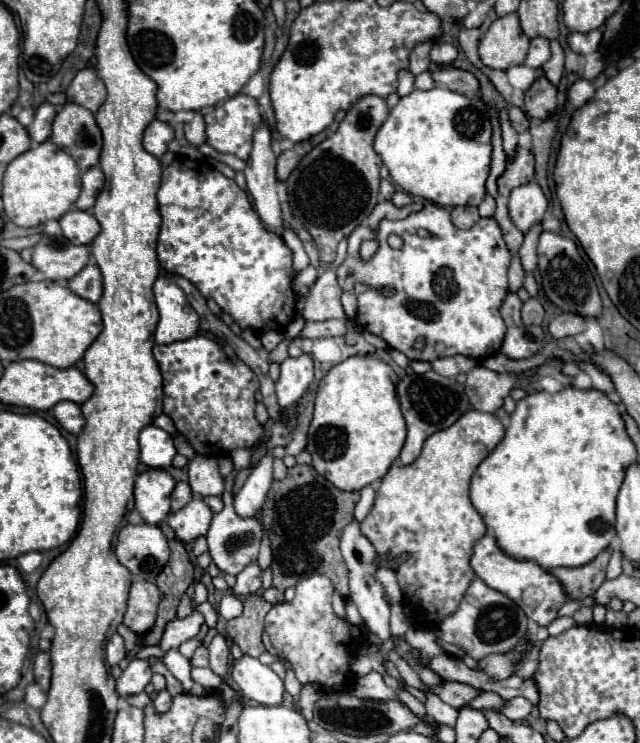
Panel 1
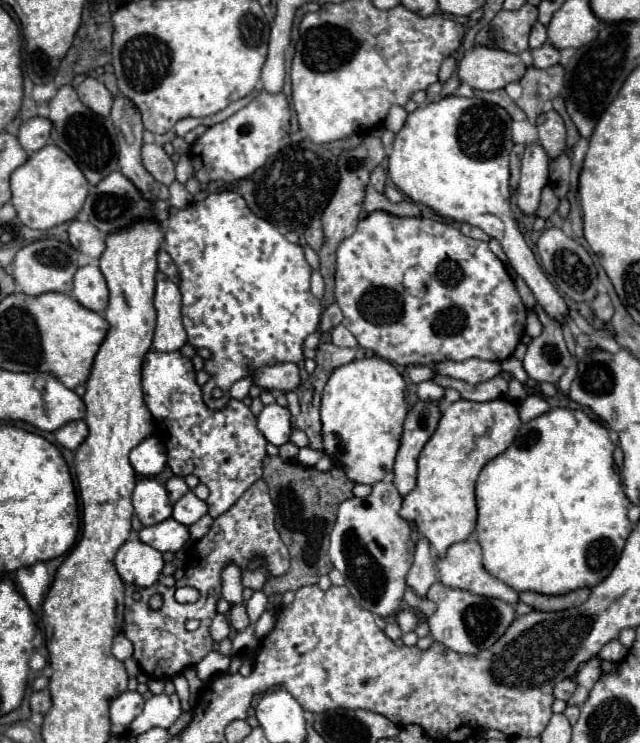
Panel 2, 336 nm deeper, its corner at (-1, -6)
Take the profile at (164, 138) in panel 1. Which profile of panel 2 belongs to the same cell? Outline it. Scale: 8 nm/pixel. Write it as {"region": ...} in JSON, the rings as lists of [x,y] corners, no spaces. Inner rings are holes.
{"region":[[[148,143],[142,147],[142,163],[148,169],[148,173],[156,181],[160,181],[162,185],[170,185],[176,179],[174,177],[174,163],[166,155],[164,147],[158,143]]]}

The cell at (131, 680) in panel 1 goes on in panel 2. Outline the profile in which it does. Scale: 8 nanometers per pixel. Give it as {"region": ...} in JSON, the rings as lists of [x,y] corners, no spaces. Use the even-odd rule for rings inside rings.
{"region":[[[126,691],[120,697],[116,697],[110,705],[110,721],[114,725],[126,727],[136,715],[142,713],[144,699],[138,691]]]}

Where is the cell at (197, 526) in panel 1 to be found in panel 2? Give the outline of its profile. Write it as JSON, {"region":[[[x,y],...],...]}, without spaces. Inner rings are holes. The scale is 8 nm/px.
{"region":[[[170,517],[170,519],[166,519],[166,521],[158,523],[158,525],[144,527],[144,529],[138,533],[138,537],[140,537],[140,541],[152,545],[154,549],[158,549],[158,551],[162,551],[162,553],[164,553],[164,551],[176,553],[176,551],[180,551],[180,549],[186,545],[186,541],[190,539],[190,531],[188,531],[186,525],[182,525],[182,523],[178,523],[176,519]]]}

